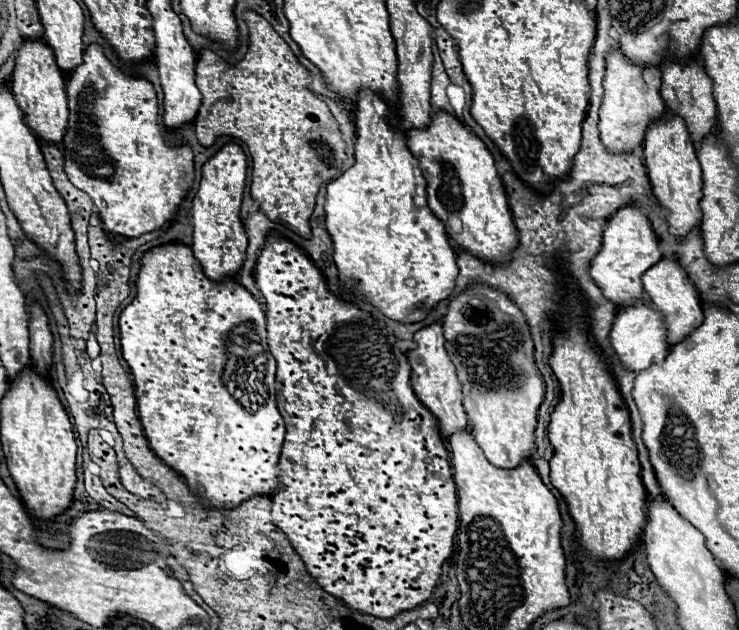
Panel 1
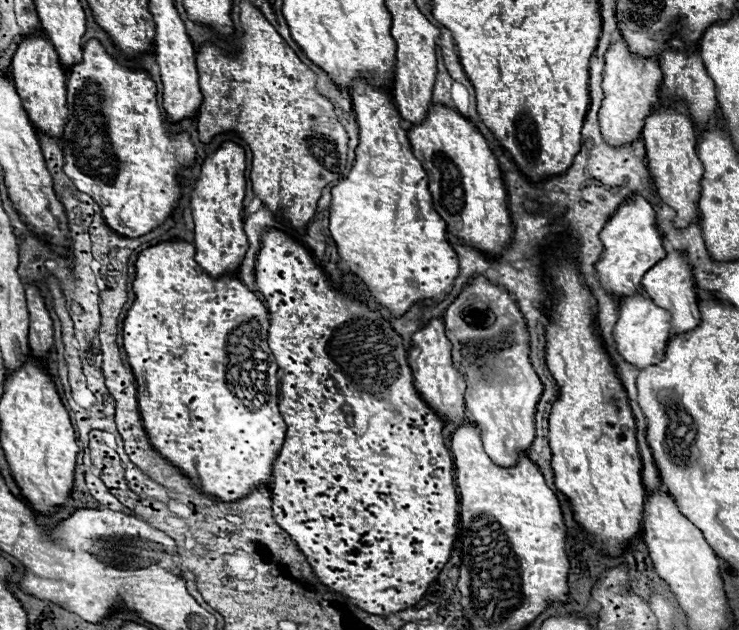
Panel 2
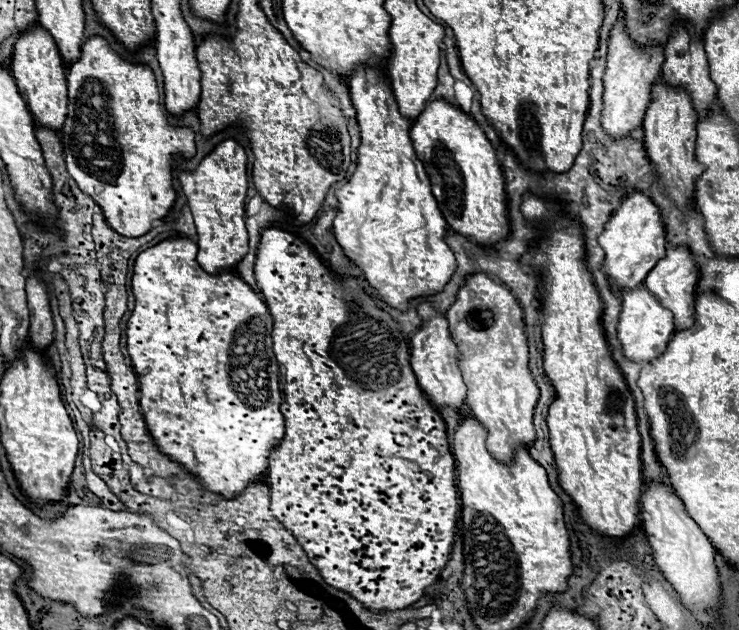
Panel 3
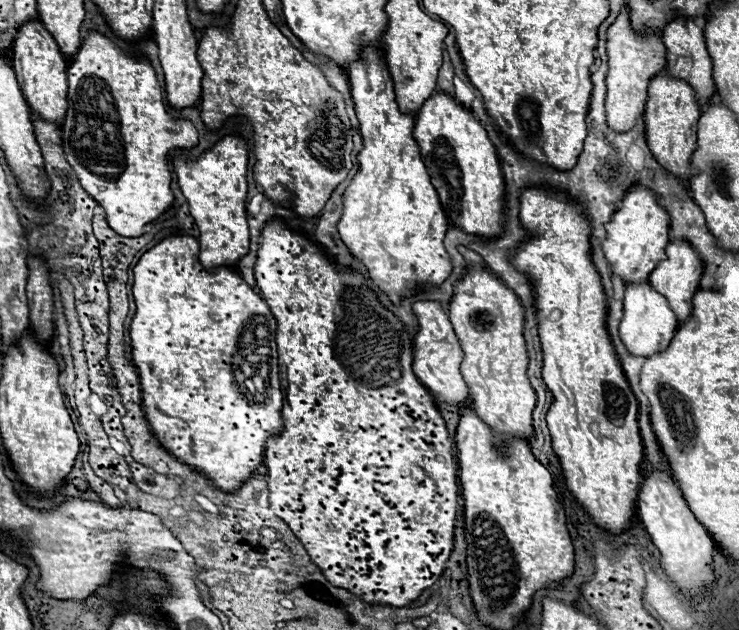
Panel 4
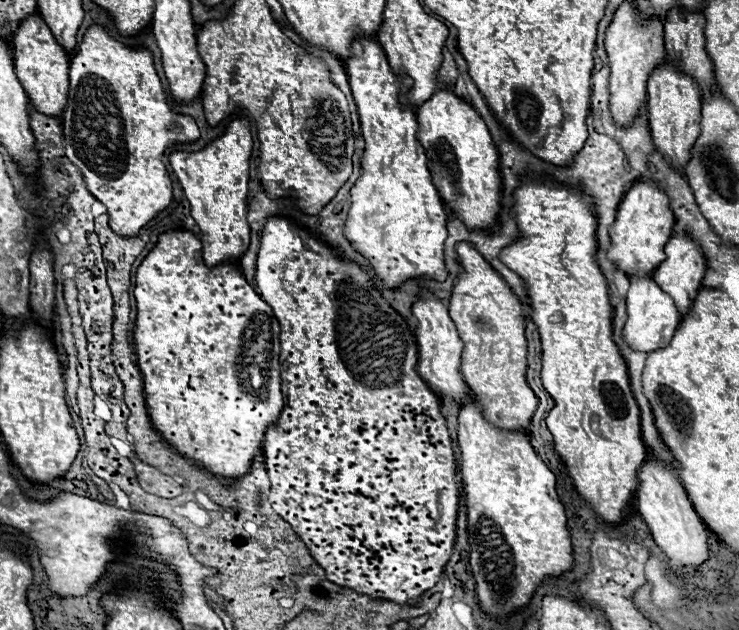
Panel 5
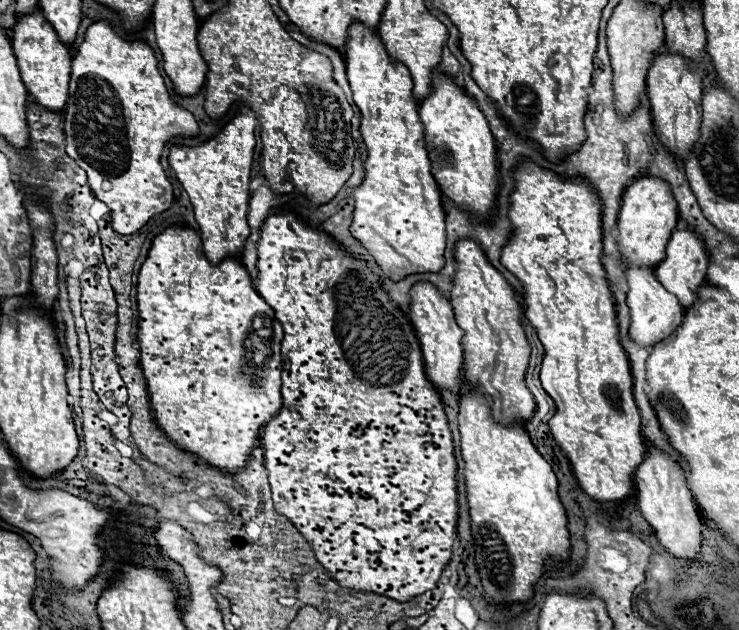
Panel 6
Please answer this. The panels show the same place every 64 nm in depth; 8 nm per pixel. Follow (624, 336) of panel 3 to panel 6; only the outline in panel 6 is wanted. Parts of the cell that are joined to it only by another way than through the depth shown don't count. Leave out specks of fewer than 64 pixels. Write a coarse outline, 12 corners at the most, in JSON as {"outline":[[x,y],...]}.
{"outline":[[628,268],[628,336],[670,338],[684,308],[654,268]]}

